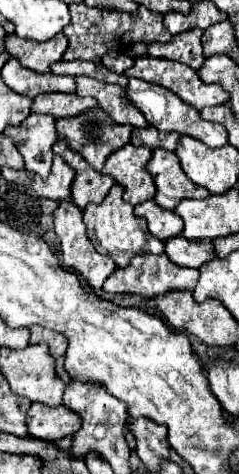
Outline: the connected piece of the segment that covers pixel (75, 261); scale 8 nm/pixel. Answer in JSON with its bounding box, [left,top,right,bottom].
[54,202,116,290]

